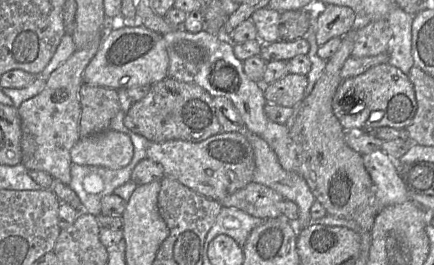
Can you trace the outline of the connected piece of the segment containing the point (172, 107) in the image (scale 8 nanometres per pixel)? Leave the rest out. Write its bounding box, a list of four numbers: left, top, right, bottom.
[123,77,222,142]

